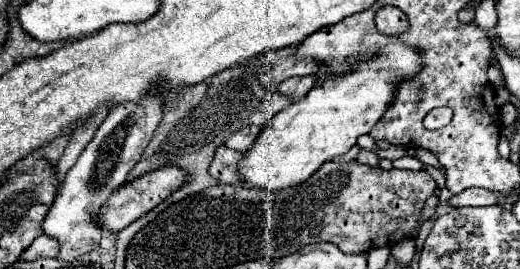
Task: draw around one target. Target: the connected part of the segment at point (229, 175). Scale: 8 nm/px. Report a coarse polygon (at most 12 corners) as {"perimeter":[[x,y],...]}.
{"perimeter":[[221,145],[209,167],[227,185],[241,183],[237,165],[243,155]]}

